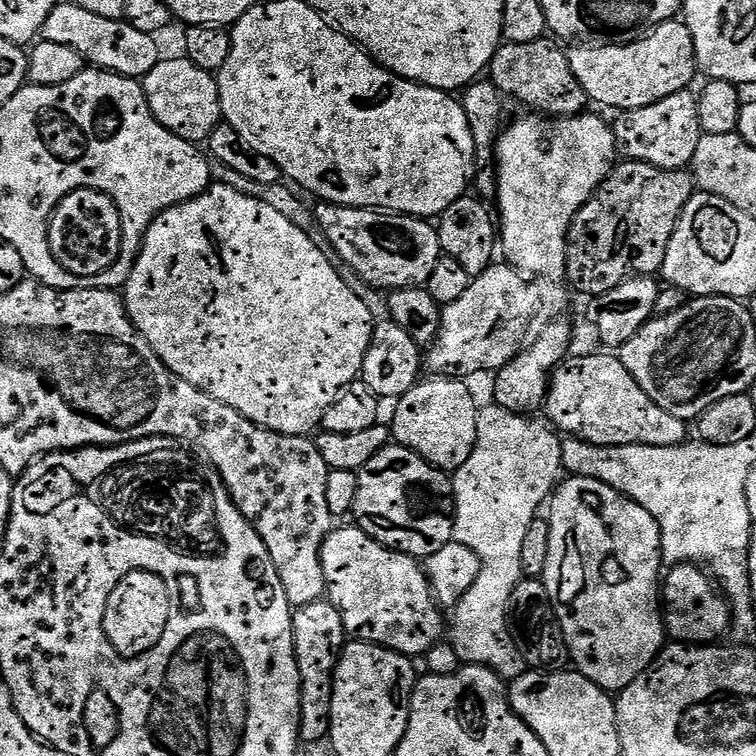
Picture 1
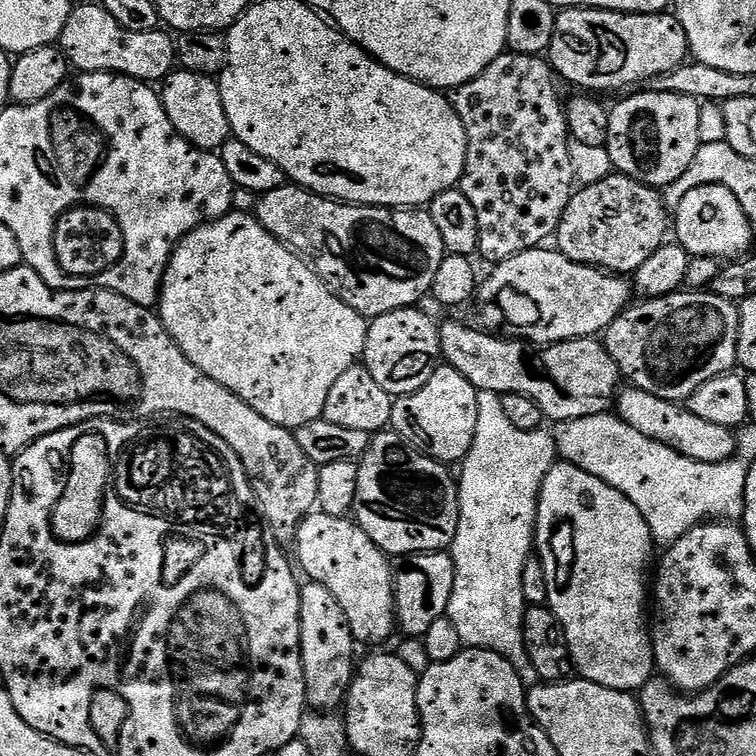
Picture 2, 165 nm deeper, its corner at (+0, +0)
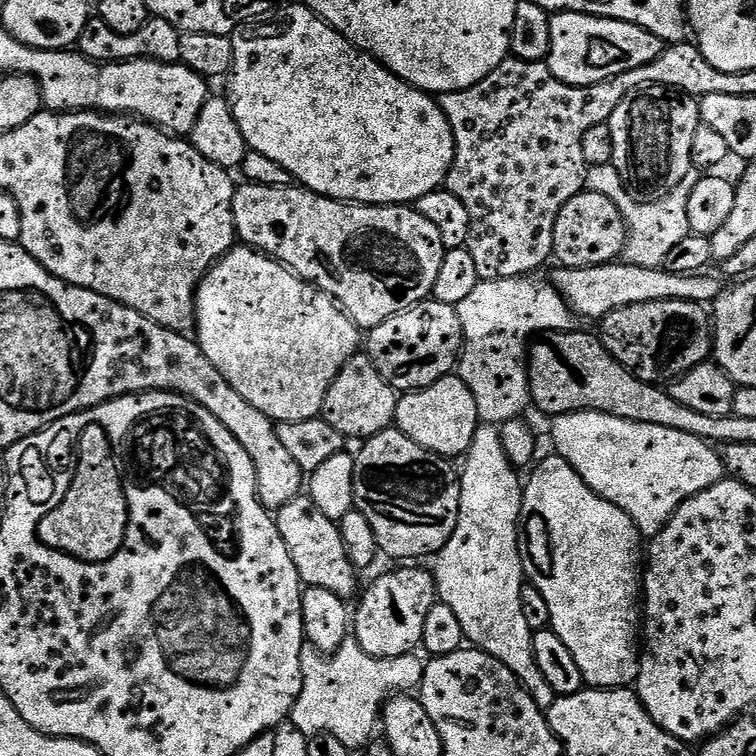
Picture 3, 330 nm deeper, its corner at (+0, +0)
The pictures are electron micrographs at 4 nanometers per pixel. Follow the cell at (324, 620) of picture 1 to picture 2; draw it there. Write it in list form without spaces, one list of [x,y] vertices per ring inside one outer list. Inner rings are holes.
[[[305,583],[300,589],[300,657],[306,686],[306,704],[309,709],[317,713],[335,713],[345,703],[354,675],[352,648],[354,649],[352,631],[346,622],[346,614],[342,614],[342,606],[338,606],[338,598],[334,598],[334,594],[326,590],[326,586]]]

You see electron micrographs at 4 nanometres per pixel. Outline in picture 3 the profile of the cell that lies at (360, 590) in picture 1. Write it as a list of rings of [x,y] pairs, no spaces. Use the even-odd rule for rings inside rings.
[[[301,494],[294,497],[290,502],[286,502],[286,506],[282,506],[279,512],[275,513],[274,519],[286,542],[286,550],[290,550],[290,558],[294,558],[294,566],[300,575],[301,585],[330,590],[345,598],[357,595],[358,569],[348,557],[339,523],[326,518],[326,514],[318,510],[311,496]]]

